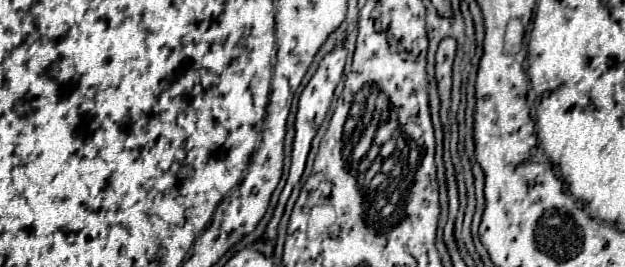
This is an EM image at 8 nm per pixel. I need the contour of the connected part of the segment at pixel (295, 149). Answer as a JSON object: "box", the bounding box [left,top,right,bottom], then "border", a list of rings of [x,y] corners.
{"box":[278,45,346,203],"border":[[[338,45],[334,47],[330,53],[326,53],[314,73],[314,77],[308,81],[308,85],[304,87],[302,95],[300,95],[300,101],[298,101],[298,111],[296,111],[296,121],[294,121],[294,129],[296,129],[296,137],[294,137],[294,145],[292,145],[292,165],[290,165],[290,173],[288,173],[288,181],[284,185],[284,191],[280,193],[280,199],[278,203],[286,203],[288,197],[290,197],[290,191],[292,187],[300,181],[302,173],[304,173],[304,165],[306,165],[306,157],[308,157],[308,151],[310,151],[310,143],[312,143],[312,137],[316,135],[320,123],[324,121],[328,109],[330,109],[330,103],[332,103],[332,95],[334,95],[334,89],[338,85],[338,81],[342,79],[342,69],[344,69],[344,61],[346,61],[346,47]]]}

